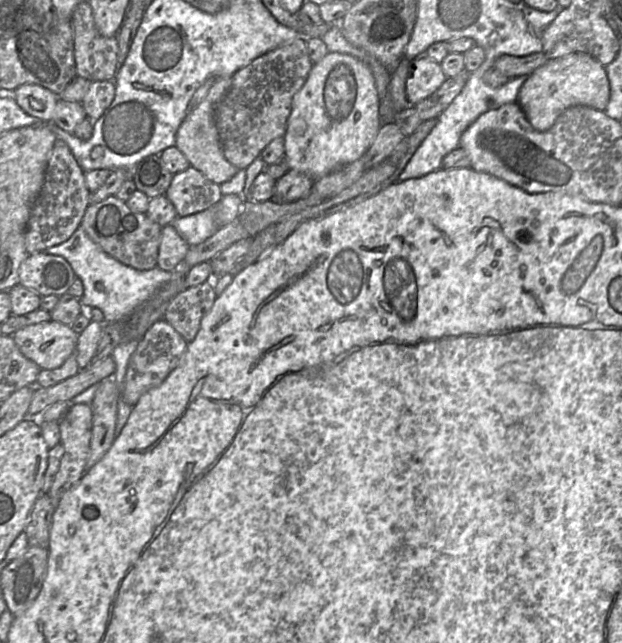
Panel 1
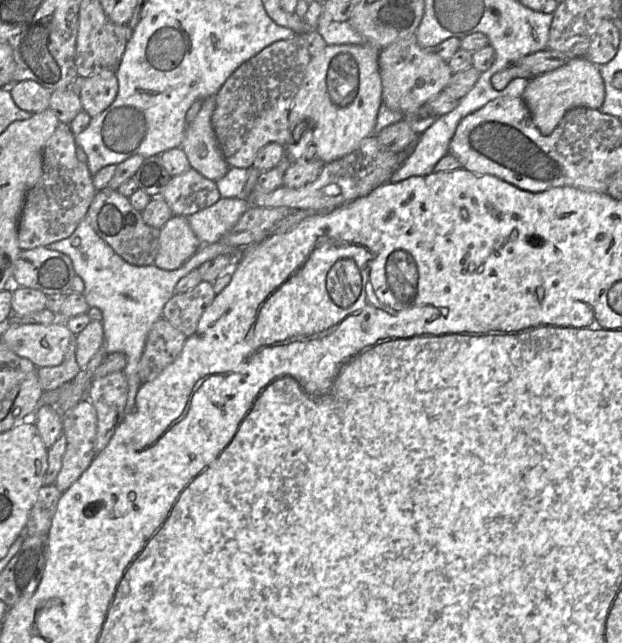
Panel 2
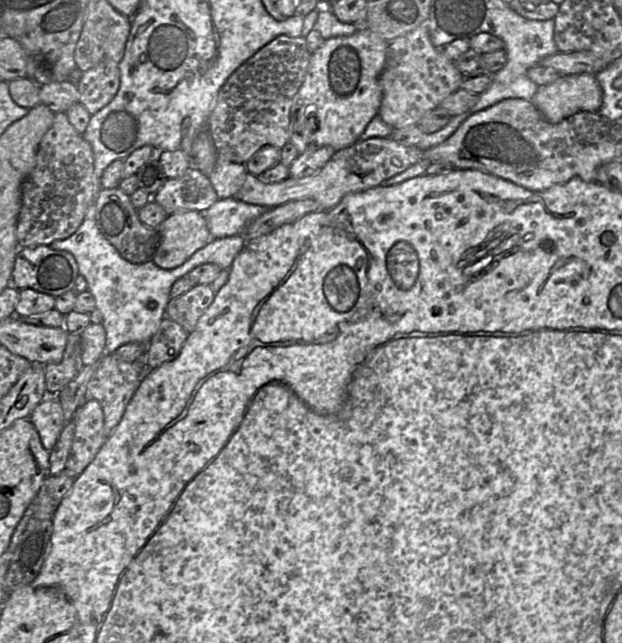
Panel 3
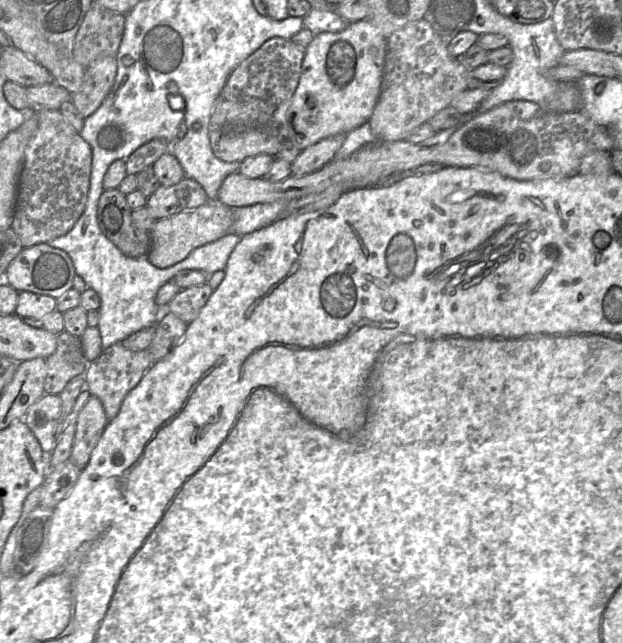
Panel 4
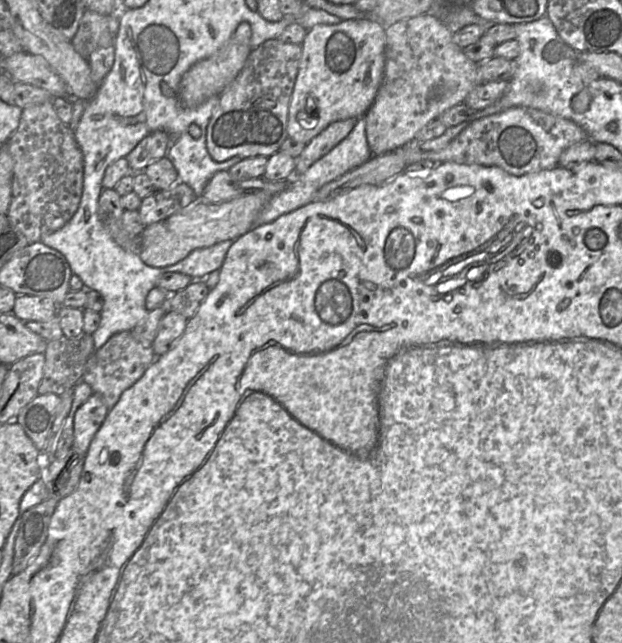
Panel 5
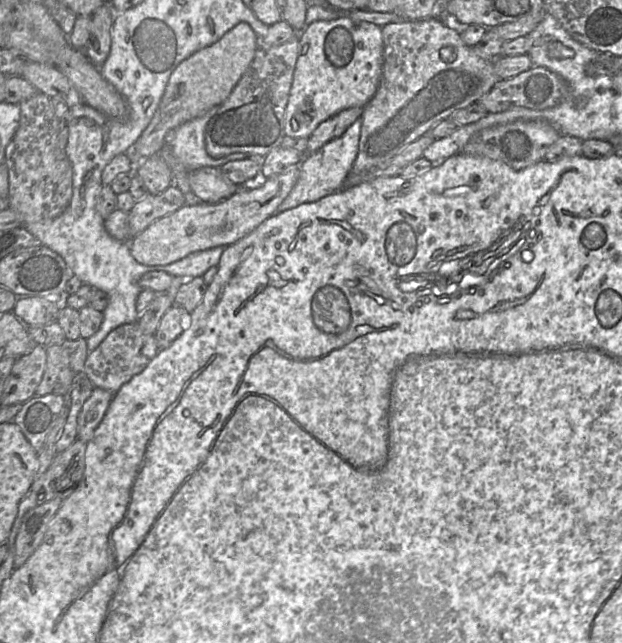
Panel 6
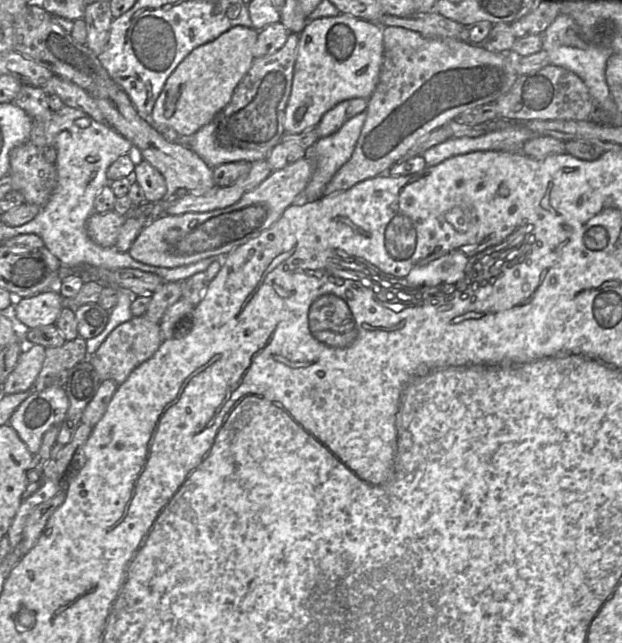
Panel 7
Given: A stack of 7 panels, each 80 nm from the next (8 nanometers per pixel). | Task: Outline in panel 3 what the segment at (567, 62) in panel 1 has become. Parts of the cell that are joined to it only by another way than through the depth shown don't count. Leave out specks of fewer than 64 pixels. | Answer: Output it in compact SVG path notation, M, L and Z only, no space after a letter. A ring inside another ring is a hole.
M594 74L561 76L553 83L538 86L531 102L549 123L555 124L580 111L598 112L602 104L602 88Z

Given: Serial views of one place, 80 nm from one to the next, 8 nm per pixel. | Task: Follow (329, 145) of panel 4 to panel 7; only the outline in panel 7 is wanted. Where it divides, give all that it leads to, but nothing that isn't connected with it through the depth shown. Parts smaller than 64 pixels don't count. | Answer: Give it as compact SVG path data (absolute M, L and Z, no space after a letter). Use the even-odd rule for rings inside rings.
M353 98L336 104L316 125L319 137L323 138L338 131L346 121L365 111L367 104L368 100L364 98Z

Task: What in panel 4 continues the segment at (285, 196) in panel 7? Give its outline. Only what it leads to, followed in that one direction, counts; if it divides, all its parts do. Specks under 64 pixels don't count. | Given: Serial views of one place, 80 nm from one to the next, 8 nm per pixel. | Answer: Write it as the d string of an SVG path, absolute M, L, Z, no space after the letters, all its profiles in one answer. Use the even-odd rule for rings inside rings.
M208 201L195 209L188 209L157 220L150 231L152 246L147 259L157 268L168 268L188 257L191 251L214 242L232 232L233 214L230 207L218 201Z

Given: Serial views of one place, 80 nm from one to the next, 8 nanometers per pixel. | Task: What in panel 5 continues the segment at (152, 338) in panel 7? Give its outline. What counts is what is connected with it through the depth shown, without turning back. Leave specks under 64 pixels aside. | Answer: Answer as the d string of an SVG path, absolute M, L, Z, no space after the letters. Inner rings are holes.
M132 331L119 332L111 336L88 358L83 381L93 389L93 393L100 393L104 397L110 410L118 402L121 394L142 377L156 357L152 343L141 343Z

